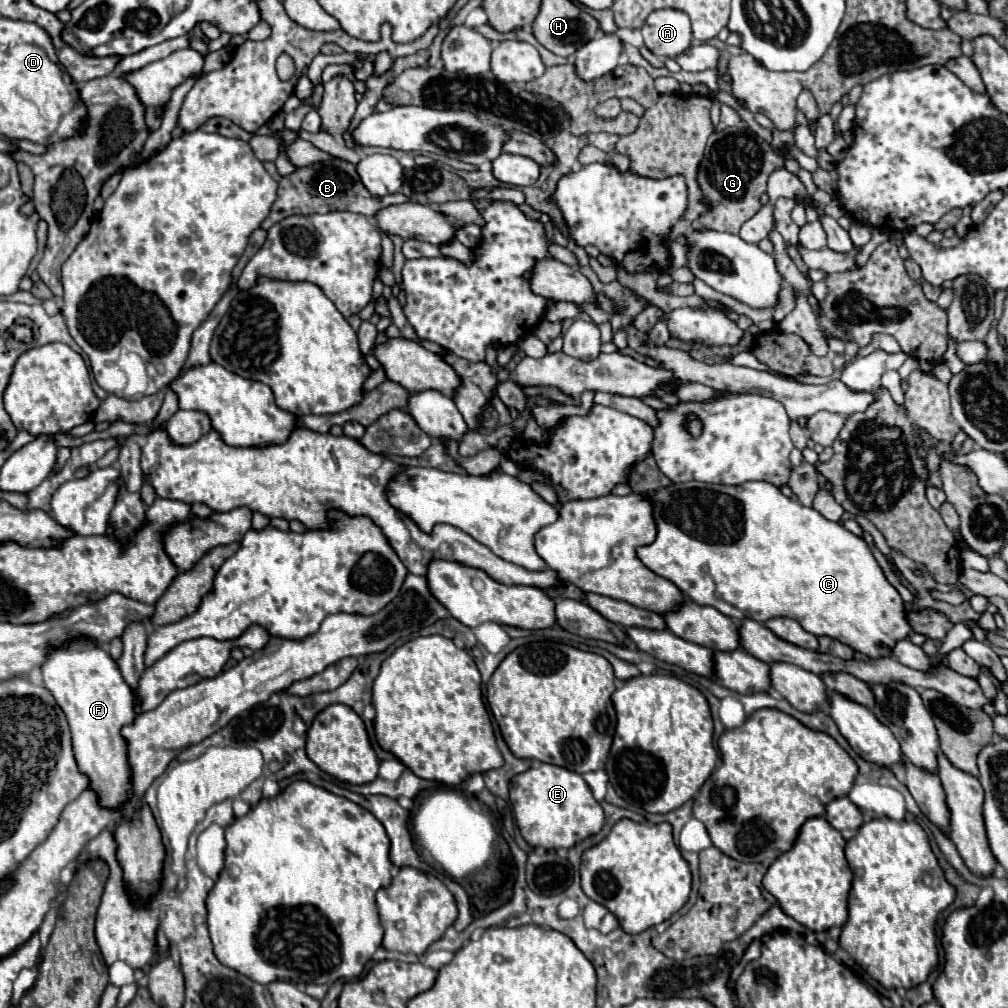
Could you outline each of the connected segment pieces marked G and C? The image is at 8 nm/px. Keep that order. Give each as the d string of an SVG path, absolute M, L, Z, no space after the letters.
M798 113L796 125L788 131L772 129L772 141L764 141L762 137L754 135L750 129L728 127L724 131L716 131L710 135L704 159L698 169L698 183L704 193L704 201L712 207L710 213L700 215L694 221L692 231L710 229L710 231L724 231L724 233L738 233L740 227L752 219L762 203L760 197L766 193L766 183L772 171L784 167L784 153L790 153L790 145L794 145L794 131L796 127L804 125L806 117Z
M688 481L688 483L674 483L666 489L648 493L648 497L654 503L654 519L658 523L658 537L652 545L640 547L638 549L638 557L640 561L652 569L656 575L670 579L688 599L700 603L700 605L710 605L714 609L718 609L720 613L728 615L728 617L738 617L738 619L754 619L754 621L768 621L774 617L790 617L796 619L808 633L820 637L826 635L830 639L836 639L848 647L852 647L854 651L870 657L870 659L880 659L880 657L892 657L892 649L898 641L908 639L912 633L912 627L906 619L906 607L904 601L900 597L900 593L890 585L890 581L886 579L886 575L882 573L878 561L874 559L868 543L850 533L844 525L836 523L836 521L828 521L826 517L822 517L816 509L812 507L804 507L800 501L794 501L790 497L784 497L780 487L768 483L768 481L748 481L736 487L726 487L726 485L712 485L712 483L698 483L698 481Z

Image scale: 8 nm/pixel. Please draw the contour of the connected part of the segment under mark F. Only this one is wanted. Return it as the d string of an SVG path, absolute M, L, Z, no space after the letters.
M86 639L70 641L64 649L50 649L44 665L44 685L66 713L74 759L80 773L88 777L88 787L98 795L104 809L120 809L132 803L132 771L128 767L128 743L120 735L124 725L134 723L134 697L114 659L98 645Z

